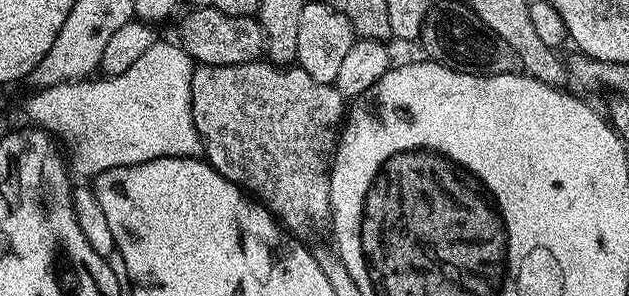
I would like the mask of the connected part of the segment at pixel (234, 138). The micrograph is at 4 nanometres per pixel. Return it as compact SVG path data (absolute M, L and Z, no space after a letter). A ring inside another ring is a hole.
M262 59L243 65L198 65L190 84L190 102L205 160L224 179L257 198L291 234L310 233L331 220L331 161L348 109L333 84L317 82L299 67L279 67Z

